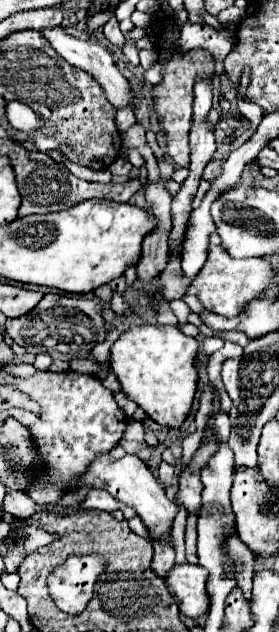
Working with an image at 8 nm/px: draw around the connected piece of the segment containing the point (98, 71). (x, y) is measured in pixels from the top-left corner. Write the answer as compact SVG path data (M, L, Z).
M53 27L53 29L45 29L43 31L45 39L51 43L51 47L73 67L93 75L93 79L97 79L97 83L103 87L107 99L113 103L113 107L123 107L123 105L133 105L133 91L131 91L131 83L121 75L121 71L117 69L115 61L113 61L113 55L99 43L91 43L91 41L79 41L79 39L73 39L69 35L63 33L61 27Z

